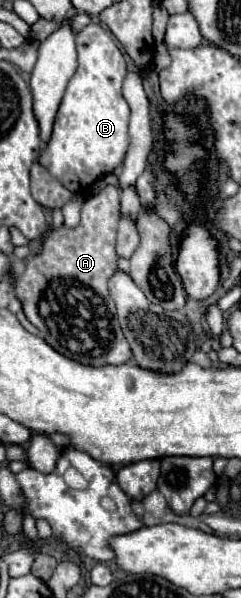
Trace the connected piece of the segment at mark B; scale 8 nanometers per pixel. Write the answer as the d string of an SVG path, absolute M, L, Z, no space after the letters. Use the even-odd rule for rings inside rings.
M91 23L77 33L77 51L79 67L65 89L51 139L39 157L39 163L75 193L85 191L99 177L113 173L123 163L129 145L129 105L121 95L127 67L115 37L106 27Z

